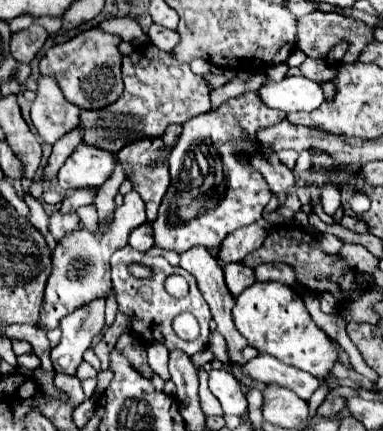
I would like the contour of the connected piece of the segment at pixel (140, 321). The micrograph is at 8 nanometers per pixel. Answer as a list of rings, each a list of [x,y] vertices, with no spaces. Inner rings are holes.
[[[125,246],[121,250],[117,250],[113,256],[111,256],[111,278],[113,278],[113,292],[117,288],[117,306],[119,306],[119,312],[123,312],[125,316],[129,316],[131,320],[131,326],[133,326],[133,332],[137,336],[141,336],[143,342],[157,342],[157,344],[163,344],[169,352],[171,350],[183,350],[187,352],[187,356],[193,356],[195,352],[203,350],[207,346],[207,340],[209,340],[209,320],[211,320],[211,312],[209,312],[209,306],[205,304],[205,298],[201,296],[199,288],[197,288],[197,282],[195,278],[185,272],[181,266],[171,266],[165,258],[153,258],[153,256],[147,256],[143,252],[137,252],[135,248],[131,246]],[[131,262],[141,262],[141,264],[149,264],[153,268],[153,278],[149,280],[135,280],[133,276],[129,276],[129,264]],[[169,274],[179,274],[183,276],[187,282],[189,282],[189,294],[185,298],[175,298],[171,294],[167,294],[165,290],[165,280]],[[181,312],[191,312],[199,326],[201,326],[201,334],[197,340],[193,342],[185,342],[181,338],[177,338],[171,330],[171,320],[181,314]]]

